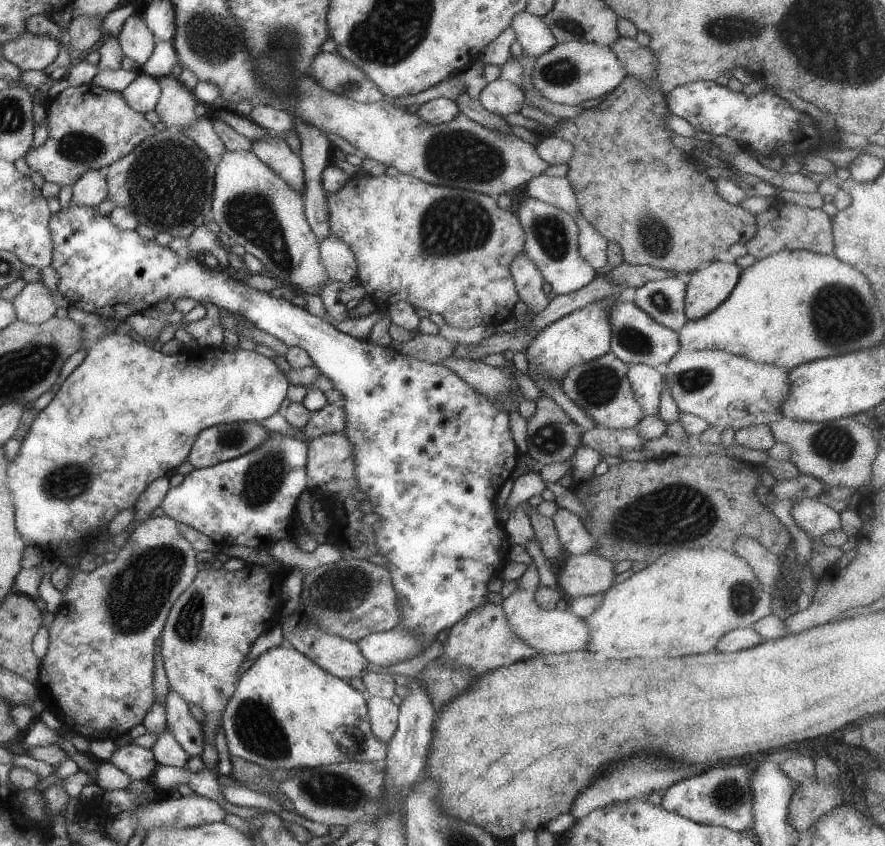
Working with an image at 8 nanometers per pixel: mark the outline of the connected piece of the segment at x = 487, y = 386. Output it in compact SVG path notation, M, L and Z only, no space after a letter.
M449 356L444 358L441 364L488 399L493 400L495 395L509 391L511 384L516 386L513 377L507 377L501 369L490 367L481 361L468 361Z

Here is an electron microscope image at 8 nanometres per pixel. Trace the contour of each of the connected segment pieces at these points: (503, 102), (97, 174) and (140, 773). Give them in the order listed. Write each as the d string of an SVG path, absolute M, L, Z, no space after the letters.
M499 78L489 81L479 91L477 99L487 112L500 117L504 117L509 112L518 112L525 104L521 88Z
M89 169L73 184L71 204L95 207L106 198L107 185L104 169Z
M133 744L116 747L107 762L125 772L131 781L149 782L157 766L151 749Z

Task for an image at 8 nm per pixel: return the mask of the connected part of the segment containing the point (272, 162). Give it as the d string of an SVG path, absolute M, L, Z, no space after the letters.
M263 137L253 141L250 150L263 164L276 172L290 189L302 194L301 190L304 188L302 162L291 152L283 137Z

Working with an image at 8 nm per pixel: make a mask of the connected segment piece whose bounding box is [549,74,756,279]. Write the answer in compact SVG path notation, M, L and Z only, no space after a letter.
M625 75L625 78L593 108L582 110L577 116L560 120L554 124L549 132L554 137L567 141L573 147L572 155L566 160L567 172L566 179L569 181L571 188L574 190L575 198L578 204L579 214L595 227L595 230L607 242L613 241L617 243L622 250L622 257L625 263L630 265L645 265L661 270L670 270L674 274L683 277L689 276L692 271L698 269L701 263L710 263L715 261L717 254L723 252L735 244L735 242L747 242L756 231L756 218L748 210L743 210L739 205L735 206L725 202L717 196L715 192L715 184L711 184L714 180L709 180L709 177L700 168L697 162L688 161L683 158L683 152L671 143L671 136L674 132L669 130L664 121L669 116L670 112L665 107L666 97L660 89L659 83L651 83L646 85L641 79L633 75Z

